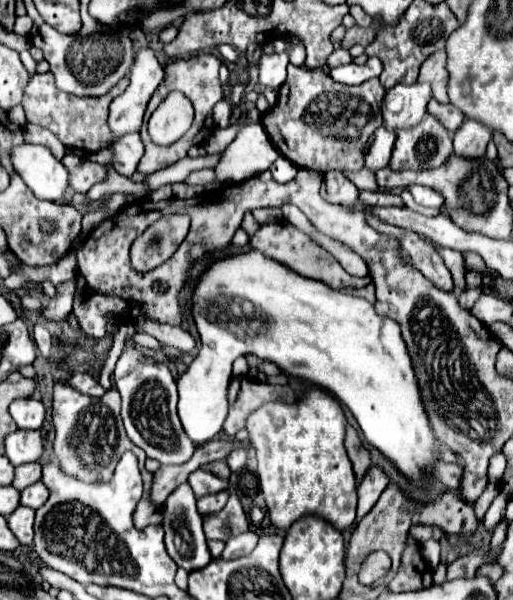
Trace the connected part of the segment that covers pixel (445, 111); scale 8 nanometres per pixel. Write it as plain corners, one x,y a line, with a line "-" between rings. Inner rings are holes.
430,100
428,102
428,110
430,110
430,114
434,114
444,126
446,126
446,130
450,132
450,134
454,134
458,128
460,128
460,124
464,122
464,118
466,116
462,116
462,112
458,112
458,108
454,108
452,104
440,104
438,100

